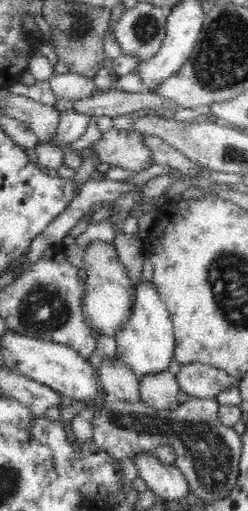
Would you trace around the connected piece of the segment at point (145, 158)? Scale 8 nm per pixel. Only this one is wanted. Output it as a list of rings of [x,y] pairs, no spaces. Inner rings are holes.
[[[110,129],[95,142],[93,150],[99,162],[107,162],[110,167],[124,168],[137,173],[151,168],[154,163],[151,149],[143,141],[141,133],[133,130]]]

